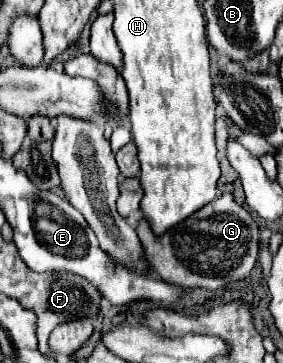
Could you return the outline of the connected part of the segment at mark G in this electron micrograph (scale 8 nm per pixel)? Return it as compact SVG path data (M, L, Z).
M223 192L165 236L155 236L145 220L139 222L137 234L145 246L151 272L157 272L165 282L181 288L221 290L227 288L229 282L247 280L257 264L261 246L259 222L247 208L235 202L231 192Z

